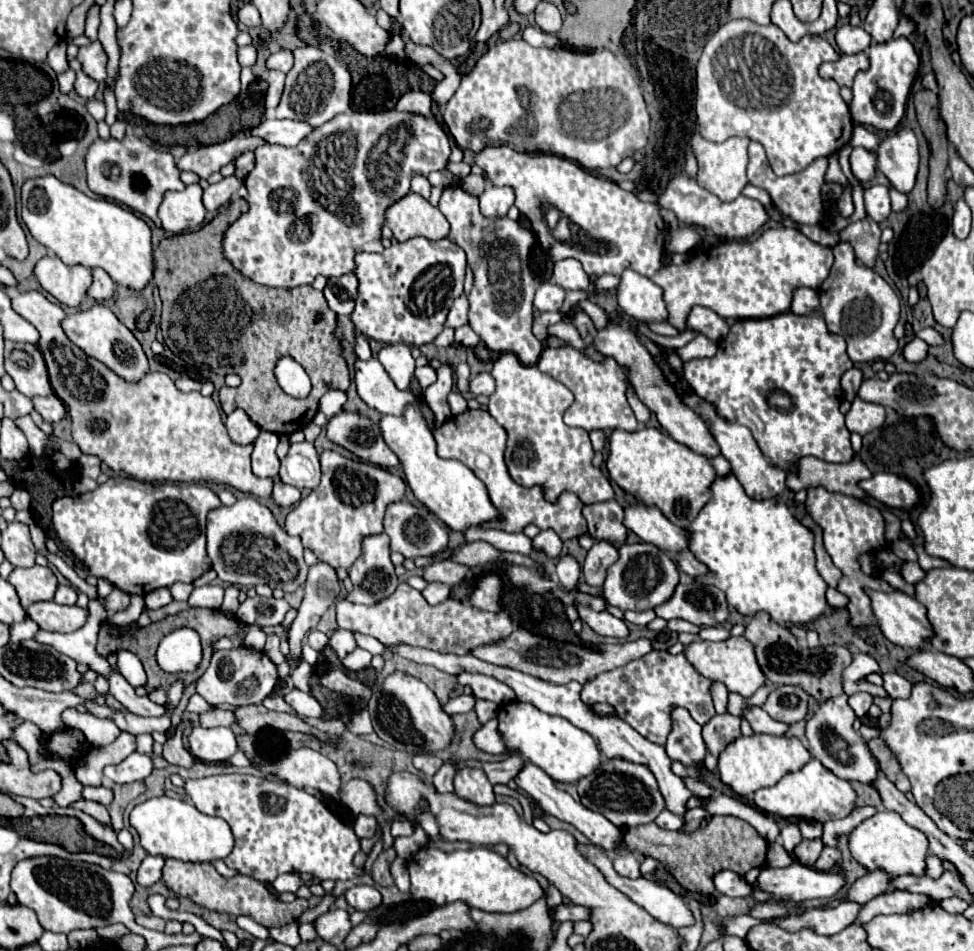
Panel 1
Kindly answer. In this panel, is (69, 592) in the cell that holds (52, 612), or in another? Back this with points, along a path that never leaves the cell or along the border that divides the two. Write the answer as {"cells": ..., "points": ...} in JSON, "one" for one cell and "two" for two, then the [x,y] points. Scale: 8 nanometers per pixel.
{"cells":"two","points":[[53,600],[55,602],[59,602],[59,604],[64,605],[74,606],[75,604]]}

